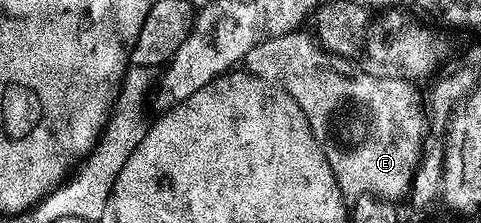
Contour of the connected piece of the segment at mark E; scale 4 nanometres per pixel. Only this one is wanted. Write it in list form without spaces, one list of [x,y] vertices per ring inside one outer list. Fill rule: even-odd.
[[[296,32],[265,40],[257,48],[249,48],[242,69],[253,78],[279,86],[297,102],[348,199],[372,194],[399,200],[410,191],[423,150],[424,99],[419,99],[415,86],[405,79],[377,79],[362,72],[346,74],[331,54],[308,38]]]

